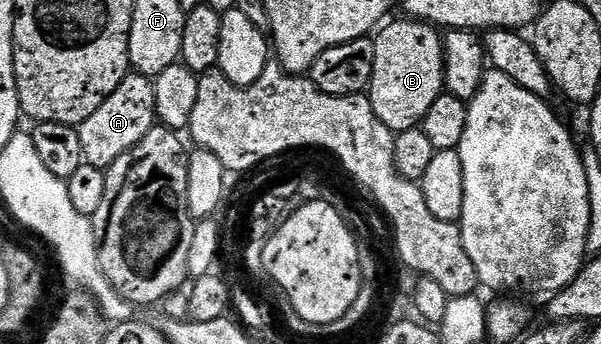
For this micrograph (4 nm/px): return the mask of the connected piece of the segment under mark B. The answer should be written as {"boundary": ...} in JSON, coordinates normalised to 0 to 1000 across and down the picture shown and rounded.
{"boundary":[[[669,58],[657,61],[652,73],[639,70],[629,87],[629,96],[632,93],[631,108],[626,105],[622,110],[621,230],[614,262],[617,308],[627,334],[627,346],[634,346],[634,358],[641,358],[641,369],[647,369],[651,384],[659,392],[692,372],[704,355],[707,334],[714,334],[714,311],[720,311],[720,299],[727,299],[727,288],[740,267],[737,241],[740,230],[740,206],[737,203],[737,108],[732,87],[707,61]]]}

